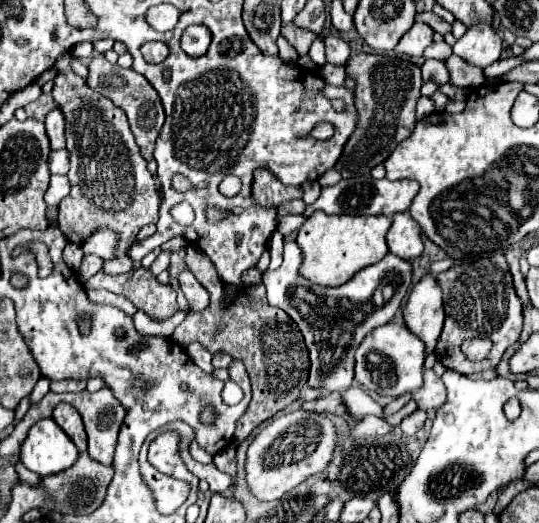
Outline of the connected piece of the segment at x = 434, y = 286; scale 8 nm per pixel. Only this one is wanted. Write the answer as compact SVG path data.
M425 275L413 287L403 307L403 321L425 343L425 351L433 353L443 329L443 301L441 287L431 275Z

